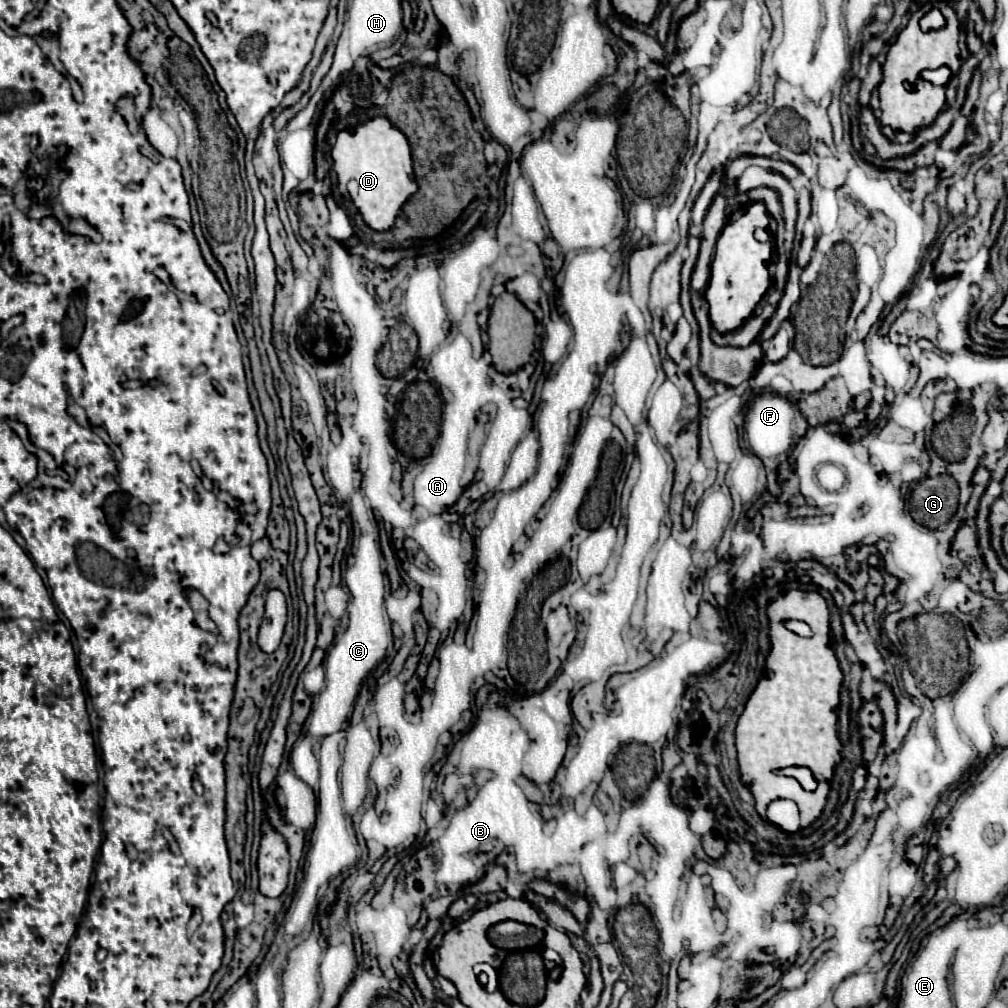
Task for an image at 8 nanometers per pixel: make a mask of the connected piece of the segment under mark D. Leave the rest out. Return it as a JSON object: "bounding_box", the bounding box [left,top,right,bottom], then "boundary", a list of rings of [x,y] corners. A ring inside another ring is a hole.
{"bounding_box":[332,116,418,232],"boundary":[[[386,116],[364,120],[354,128],[356,130],[342,130],[336,136],[336,144],[332,146],[334,172],[338,174],[340,192],[352,198],[370,228],[382,232],[394,224],[402,204],[418,190],[412,172],[410,146],[406,136],[394,128]]]}

